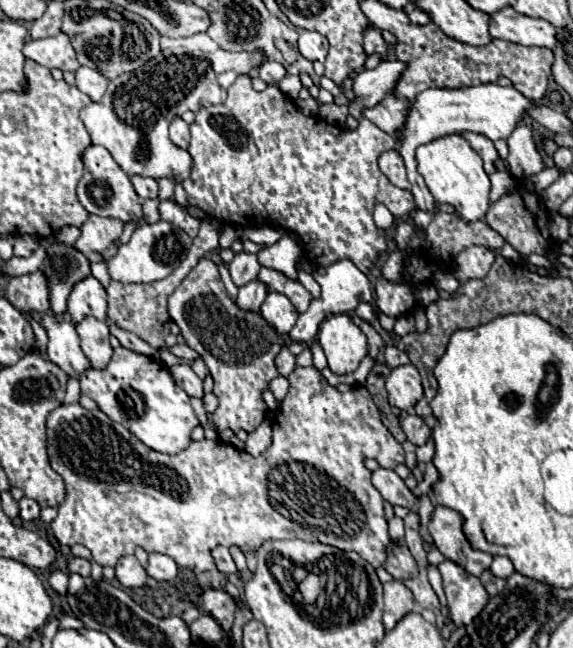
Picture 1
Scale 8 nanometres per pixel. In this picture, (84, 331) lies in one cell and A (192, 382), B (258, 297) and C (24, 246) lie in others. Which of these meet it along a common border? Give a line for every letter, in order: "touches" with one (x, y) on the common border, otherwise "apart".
A: apart
B: apart
C: apart

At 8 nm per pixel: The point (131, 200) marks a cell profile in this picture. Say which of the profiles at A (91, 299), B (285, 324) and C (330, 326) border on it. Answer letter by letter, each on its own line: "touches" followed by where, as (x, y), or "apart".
A: apart
B: apart
C: apart

